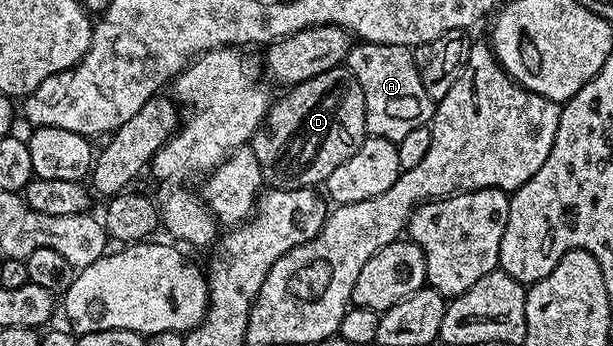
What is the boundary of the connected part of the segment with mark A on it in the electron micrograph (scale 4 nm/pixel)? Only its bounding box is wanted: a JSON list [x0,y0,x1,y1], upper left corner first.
[347,43,435,141]

